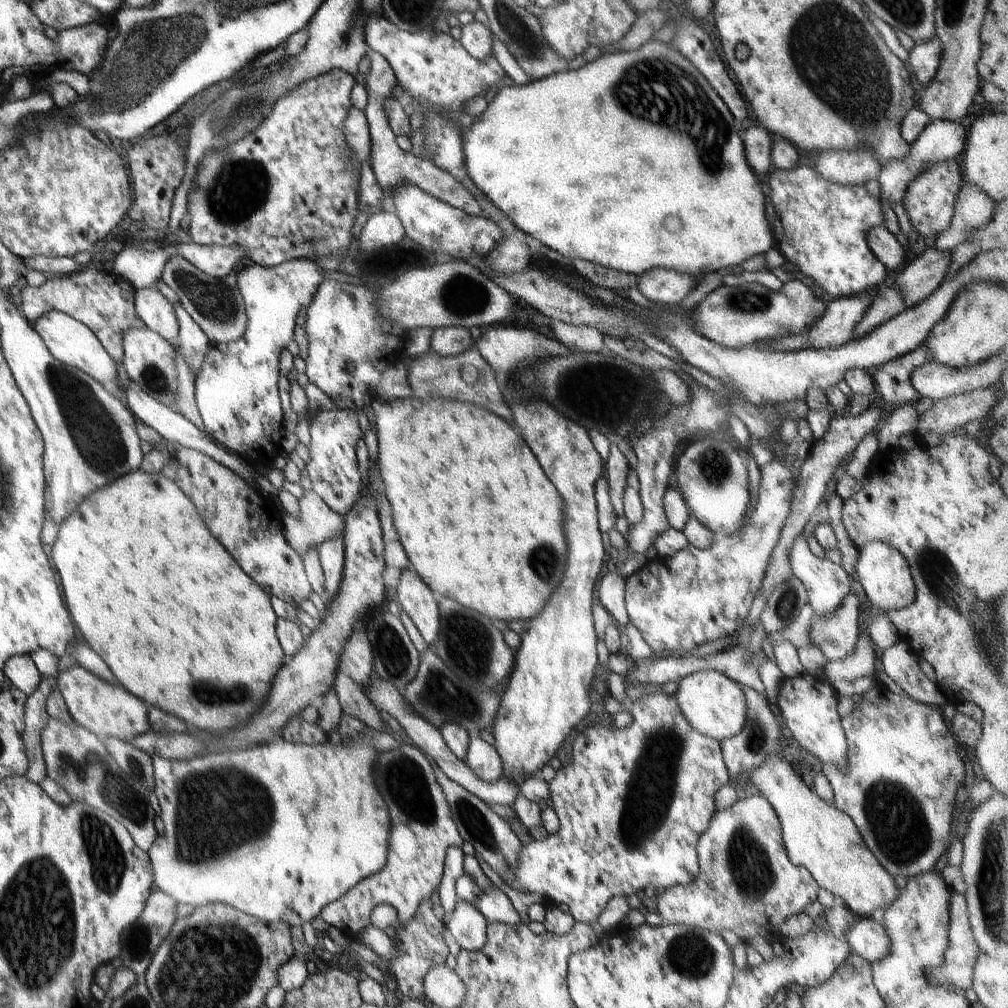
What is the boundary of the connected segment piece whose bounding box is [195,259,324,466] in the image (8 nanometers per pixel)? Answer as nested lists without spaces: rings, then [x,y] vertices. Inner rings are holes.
[[[295,259],[274,268],[247,262],[237,271],[238,287],[249,319],[247,332],[238,341],[210,346],[197,373],[195,396],[205,432],[244,460],[270,466],[272,460],[283,453],[281,442],[286,430],[278,392],[280,354],[294,341],[298,312],[302,306],[308,307],[312,302],[312,294],[323,282],[322,272],[324,270],[318,264],[308,259]]]

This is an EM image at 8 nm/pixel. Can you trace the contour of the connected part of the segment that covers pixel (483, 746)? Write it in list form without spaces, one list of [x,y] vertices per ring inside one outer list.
[[[469,736],[468,754],[466,754],[466,766],[482,780],[495,782],[502,775],[502,760],[494,746],[482,740],[479,736]]]

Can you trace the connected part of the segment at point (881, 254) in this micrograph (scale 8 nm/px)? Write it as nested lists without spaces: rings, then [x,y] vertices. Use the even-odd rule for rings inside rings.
[[[874,227],[866,232],[866,242],[874,256],[886,266],[887,270],[895,270],[906,260],[905,250],[888,228]]]

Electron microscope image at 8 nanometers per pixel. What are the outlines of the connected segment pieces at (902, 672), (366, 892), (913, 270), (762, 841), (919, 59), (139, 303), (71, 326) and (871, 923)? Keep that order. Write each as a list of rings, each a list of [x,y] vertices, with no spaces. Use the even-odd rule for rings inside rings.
[[[901,640],[892,648],[879,652],[879,660],[886,675],[896,682],[907,696],[927,706],[945,707],[947,698],[934,682],[922,672],[920,659],[912,652],[906,642]]]
[[[402,744],[399,748],[380,754],[372,776],[392,820],[386,866],[376,875],[364,878],[340,900],[328,904],[321,913],[324,922],[342,930],[348,937],[362,932],[369,924],[372,910],[379,905],[392,906],[398,914],[399,924],[411,920],[420,900],[430,899],[439,888],[448,848],[462,847],[464,842],[452,821],[444,792],[437,784],[432,766],[418,748]]]
[[[935,247],[924,250],[897,274],[894,288],[902,294],[906,308],[912,308],[935,292],[948,276],[951,258]]]
[[[761,795],[738,800],[731,808],[714,812],[708,828],[698,840],[699,876],[691,884],[659,891],[658,914],[668,925],[704,928],[718,933],[728,929],[745,943],[760,934],[772,945],[777,942],[780,925],[790,916],[804,913],[804,908],[817,900],[821,888],[804,866],[792,864],[783,842],[780,820],[770,802]]]
[[[936,37],[932,38],[916,45],[910,53],[912,70],[924,89],[938,71],[942,54],[941,42]]]
[[[155,287],[142,288],[134,293],[135,312],[145,327],[150,328],[168,343],[178,338],[178,322],[171,304]]]
[[[54,310],[40,316],[39,320],[36,320],[36,324],[33,324],[33,328],[40,334],[40,338],[44,340],[44,344],[52,356],[59,362],[88,374],[105,387],[113,388],[119,382],[116,362],[104,350],[104,346],[100,344],[94,332],[82,322]]]
[[[860,917],[846,932],[851,951],[872,964],[890,952],[890,938],[877,917]]]

